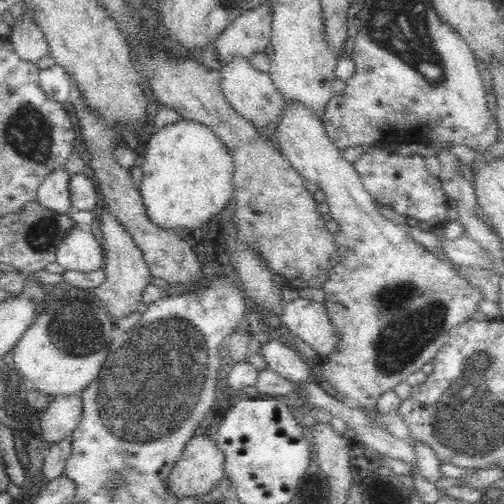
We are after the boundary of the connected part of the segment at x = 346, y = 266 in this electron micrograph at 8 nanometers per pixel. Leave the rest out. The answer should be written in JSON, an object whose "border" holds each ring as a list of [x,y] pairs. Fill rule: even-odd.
{"border":[[[284,101],[275,126],[275,142],[279,145],[282,153],[284,153],[284,156],[290,161],[290,164],[296,171],[298,171],[307,182],[319,186],[319,190],[324,194],[324,198],[326,198],[326,203],[330,206],[329,215],[332,217],[331,220],[336,221],[339,227],[338,232],[334,234],[335,246],[337,250],[339,250],[339,262],[329,271],[331,278],[322,287],[322,291],[324,291],[324,295],[326,295],[323,304],[324,307],[326,307],[326,311],[328,311],[328,317],[330,317],[330,320],[332,320],[332,323],[336,325],[336,329],[339,331],[339,342],[337,352],[324,358],[325,371],[323,372],[324,377],[321,380],[329,382],[340,394],[344,394],[347,398],[347,402],[360,407],[361,410],[371,411],[372,409],[376,409],[378,398],[380,398],[384,392],[395,390],[396,384],[406,381],[410,374],[422,370],[424,364],[431,362],[432,358],[434,358],[438,352],[441,352],[441,349],[448,343],[451,330],[458,328],[462,322],[470,320],[470,318],[479,311],[476,307],[478,306],[478,302],[485,297],[480,291],[480,288],[472,286],[472,284],[456,270],[456,266],[448,258],[437,258],[436,255],[416,243],[416,241],[408,235],[409,223],[402,225],[394,224],[389,221],[388,218],[382,216],[380,206],[370,197],[370,194],[364,190],[358,171],[356,171],[352,163],[344,158],[341,150],[330,140],[326,129],[324,129],[322,119],[318,117],[312,109],[298,101],[294,101],[293,103],[292,101]]]}

